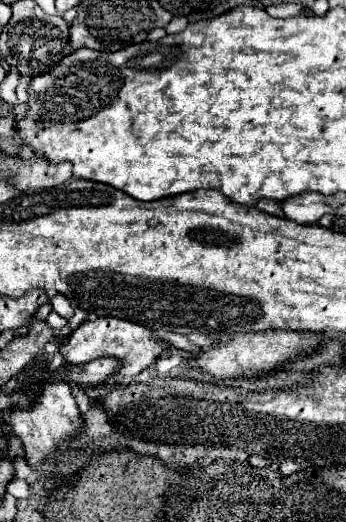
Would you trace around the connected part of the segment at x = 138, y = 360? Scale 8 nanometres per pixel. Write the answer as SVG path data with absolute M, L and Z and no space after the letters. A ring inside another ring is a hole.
M98 317L96 321L84 321L70 337L66 343L60 345L60 353L68 363L88 363L98 357L120 357L124 361L122 369L118 375L108 379L108 383L122 383L124 377L136 377L142 373L146 367L150 367L170 345L162 339L154 339L152 331L144 325L116 319L116 317Z

